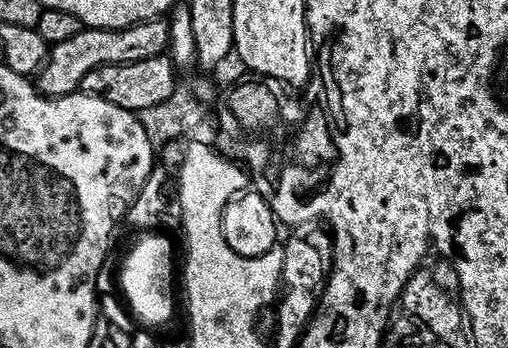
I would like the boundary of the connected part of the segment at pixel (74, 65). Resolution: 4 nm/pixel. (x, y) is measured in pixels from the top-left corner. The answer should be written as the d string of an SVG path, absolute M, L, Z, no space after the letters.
M163 17L147 18L144 22L135 22L133 26L123 26L117 30L103 30L97 26L81 28L70 40L62 40L55 43L49 49L44 65L40 67L34 78L34 85L42 94L50 98L61 98L63 94L75 94L80 90L80 81L86 72L90 72L95 66L102 66L104 63L126 64L138 60L150 60L161 57L168 49L168 24Z

